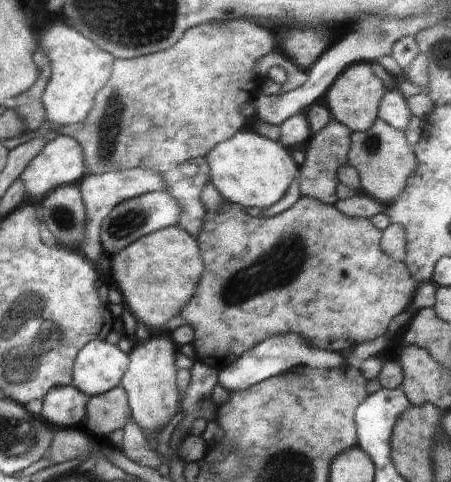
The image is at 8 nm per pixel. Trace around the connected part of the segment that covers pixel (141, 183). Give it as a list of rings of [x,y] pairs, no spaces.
[[[133,168],[127,170],[117,170],[103,172],[98,175],[86,175],[82,180],[82,184],[78,185],[82,193],[82,200],[86,206],[86,240],[82,242],[82,253],[98,266],[98,272],[102,272],[104,276],[104,266],[108,264],[108,258],[102,252],[101,247],[101,226],[105,218],[120,204],[130,198],[140,196],[140,194],[152,191],[166,191],[168,184],[164,180],[164,176],[159,172],[152,170],[144,170],[144,168]]]

